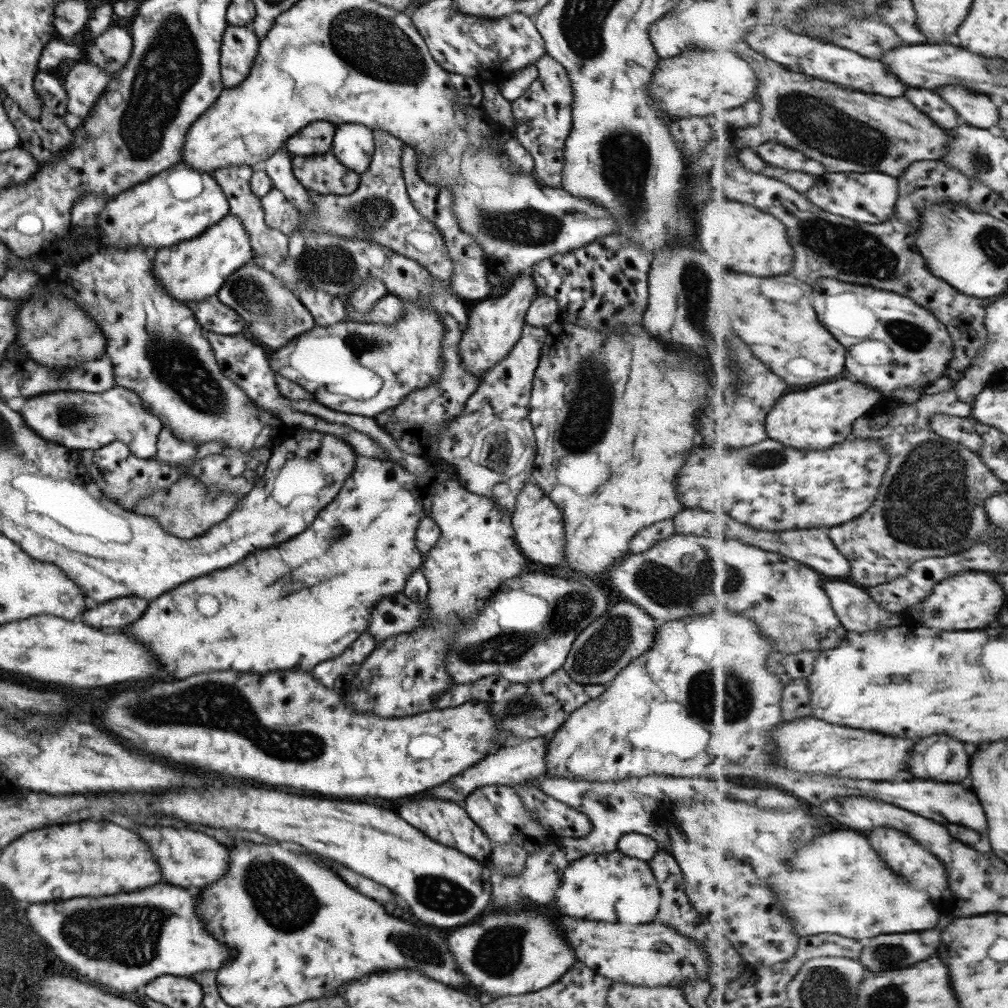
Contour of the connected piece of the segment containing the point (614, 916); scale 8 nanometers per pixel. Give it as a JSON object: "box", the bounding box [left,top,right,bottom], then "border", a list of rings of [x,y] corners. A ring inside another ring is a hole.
{"box":[553,852,660,924],"border":[[[621,852],[591,853],[571,860],[564,868],[553,904],[559,908],[559,914],[585,920],[601,920],[611,924],[651,923],[660,902],[660,890],[655,882],[647,882],[647,878],[635,878],[633,866],[635,858],[627,858]]]}

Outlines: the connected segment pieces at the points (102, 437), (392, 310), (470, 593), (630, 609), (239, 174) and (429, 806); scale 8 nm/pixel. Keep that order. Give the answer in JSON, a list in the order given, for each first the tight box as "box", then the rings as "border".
[{"box":[18,387,162,459],"border":[[[123,387],[90,393],[55,391],[25,398],[18,413],[37,436],[76,451],[97,450],[113,441],[122,442],[137,458],[151,459],[156,453],[157,435],[162,423],[142,405],[139,397]]]},{"box":[344,294,403,325],"border":[[[385,294],[377,299],[367,312],[357,312],[348,304],[344,307],[347,320],[357,323],[395,325],[399,318],[403,317],[401,301],[391,294]]]},{"box":[343,479,525,718],"border":[[[449,479],[443,483],[439,483],[434,488],[434,495],[432,496],[432,503],[429,509],[429,517],[433,519],[433,522],[438,526],[439,529],[439,538],[435,541],[435,544],[427,551],[423,553],[423,559],[421,563],[422,574],[425,577],[426,583],[428,584],[428,591],[426,592],[426,597],[424,600],[427,600],[426,604],[426,616],[428,616],[428,621],[424,624],[422,629],[415,629],[407,634],[395,635],[389,639],[382,640],[381,643],[374,643],[373,650],[367,655],[367,658],[360,664],[356,675],[352,678],[347,686],[347,692],[343,694],[344,703],[347,704],[354,712],[370,712],[371,714],[376,714],[379,718],[395,718],[395,716],[411,716],[411,714],[417,714],[419,712],[427,712],[427,710],[433,710],[433,705],[435,700],[440,697],[440,695],[450,688],[454,682],[452,678],[448,675],[446,668],[444,667],[444,656],[446,656],[446,650],[448,640],[454,636],[456,631],[455,626],[462,626],[462,624],[468,624],[472,618],[475,618],[481,610],[483,610],[483,604],[485,600],[501,586],[501,582],[505,582],[507,578],[515,578],[523,572],[525,568],[525,558],[520,553],[518,546],[513,538],[513,529],[511,528],[510,515],[506,510],[503,510],[495,504],[490,497],[479,496],[473,492],[469,492],[467,489],[464,489],[459,482]]]},{"box":[562,601,657,685],"border":[[[617,601],[592,620],[572,642],[562,669],[582,685],[605,685],[635,656],[641,656],[654,641],[657,622],[641,607],[629,601]]]},{"box":[211,164,288,263],"border":[[[240,164],[239,166],[218,168],[211,175],[219,185],[219,188],[222,188],[223,194],[228,199],[228,214],[236,216],[242,222],[249,239],[252,254],[267,256],[269,260],[279,263],[287,254],[288,238],[284,234],[281,234],[281,232],[269,228],[264,223],[260,199],[250,191],[249,181],[252,171],[252,167]]]},{"box":[399,798,492,863],"border":[[[414,798],[399,808],[399,816],[409,822],[413,828],[419,830],[427,838],[462,852],[465,856],[485,863],[489,857],[492,843],[483,835],[481,829],[466,815],[462,806],[450,801],[437,799]]]}]

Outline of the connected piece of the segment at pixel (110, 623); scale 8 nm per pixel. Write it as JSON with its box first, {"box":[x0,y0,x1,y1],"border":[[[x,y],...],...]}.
{"box":[81,598,147,628],"border":[[[115,598],[83,612],[81,620],[93,628],[115,628],[137,620],[147,608],[143,598]]]}

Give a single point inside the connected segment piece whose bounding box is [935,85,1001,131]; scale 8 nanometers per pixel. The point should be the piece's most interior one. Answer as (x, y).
(975, 109)

